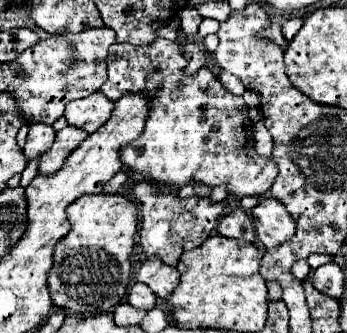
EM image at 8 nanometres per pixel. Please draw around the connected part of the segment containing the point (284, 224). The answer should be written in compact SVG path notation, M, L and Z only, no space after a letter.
M275 198L261 200L251 210L251 218L253 218L253 224L255 224L257 238L267 250L277 248L277 244L289 240L295 234L295 228L297 228L293 216Z

